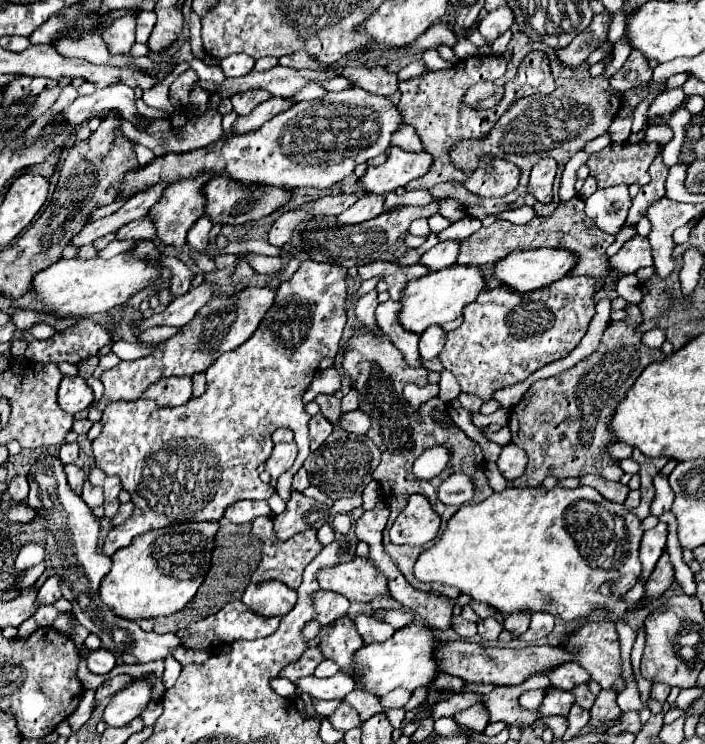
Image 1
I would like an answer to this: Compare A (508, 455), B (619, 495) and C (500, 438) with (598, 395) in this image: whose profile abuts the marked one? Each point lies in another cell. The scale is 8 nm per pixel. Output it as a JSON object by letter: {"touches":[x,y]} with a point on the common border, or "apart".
{"A":{"touches":[526,463]},"B":{"touches":[600,476]},"C":{"touches":[510,433]}}

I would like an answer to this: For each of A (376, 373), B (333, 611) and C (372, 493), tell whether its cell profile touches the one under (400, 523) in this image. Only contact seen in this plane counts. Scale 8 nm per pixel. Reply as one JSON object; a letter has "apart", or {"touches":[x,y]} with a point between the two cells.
{"A":{"touches":[407,504]},"B":"apart","C":"apart"}

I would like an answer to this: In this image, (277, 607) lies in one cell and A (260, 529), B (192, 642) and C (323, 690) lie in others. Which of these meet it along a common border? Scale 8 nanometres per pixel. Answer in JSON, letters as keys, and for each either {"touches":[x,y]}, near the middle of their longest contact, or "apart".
{"A":{"touches":[275,579]},"B":{"touches":[257,612]},"C":"apart"}

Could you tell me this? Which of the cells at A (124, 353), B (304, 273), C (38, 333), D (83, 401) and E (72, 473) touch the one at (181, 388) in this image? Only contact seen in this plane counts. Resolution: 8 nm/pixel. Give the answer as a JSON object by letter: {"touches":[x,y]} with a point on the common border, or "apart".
{"A":"apart","B":{"touches":[165,405]},"C":"apart","D":"apart","E":"apart"}

